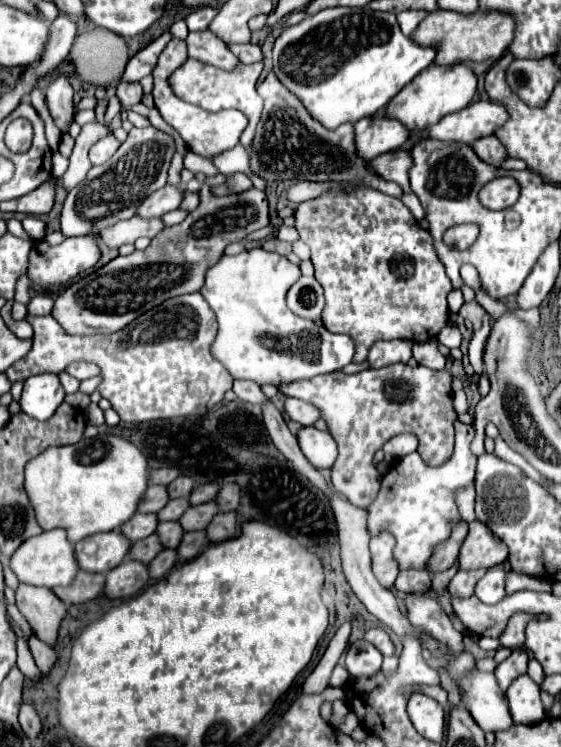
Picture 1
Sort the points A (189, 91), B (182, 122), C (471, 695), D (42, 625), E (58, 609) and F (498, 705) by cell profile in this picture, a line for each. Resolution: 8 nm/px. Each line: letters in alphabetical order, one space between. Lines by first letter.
A
B
C F
D E

